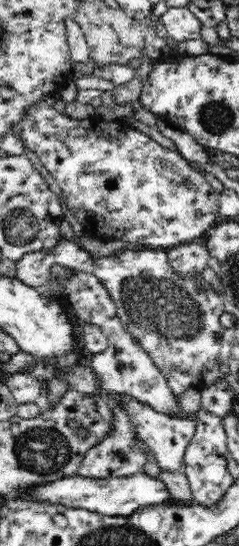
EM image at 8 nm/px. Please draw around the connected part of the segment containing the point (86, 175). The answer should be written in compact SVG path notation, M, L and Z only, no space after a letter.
M57 93L49 97L43 97L41 101L37 101L35 105L31 105L31 109L27 109L27 113L20 119L16 129L25 147L35 152L35 155L39 157L41 163L43 163L59 184L62 195L66 199L68 209L70 209L77 218L77 221L81 223L84 233L95 238L121 239L121 241L127 241L127 243L137 243L137 245L144 245L147 248L155 250L166 250L169 247L193 242L194 239L201 237L207 229L219 220L220 193L213 189L213 186L205 180L205 177L197 169L190 165L187 159L183 159L179 151L169 151L168 148L161 147L159 143L155 143L153 139L149 139L149 136L143 135L141 131L131 129L131 127L123 127L123 125L115 123L115 120L109 120L107 127L99 127L97 133L87 133L87 127L83 127L85 121L71 119L65 114L61 115L60 112L57 112L57 110L53 108L53 103L61 99L60 96L60 93Z

